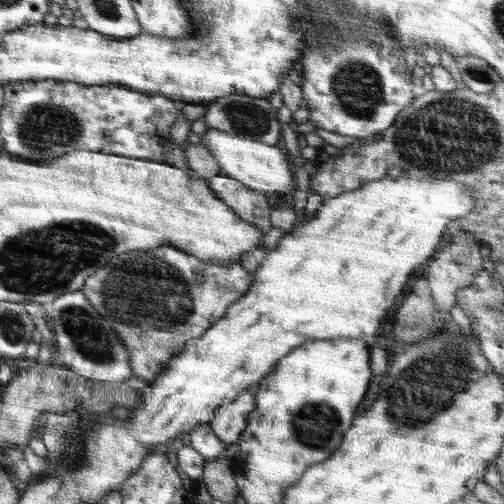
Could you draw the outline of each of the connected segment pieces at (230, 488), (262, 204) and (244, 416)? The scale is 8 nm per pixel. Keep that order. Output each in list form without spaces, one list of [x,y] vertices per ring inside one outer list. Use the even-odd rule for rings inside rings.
[[[221,457],[207,460],[205,462],[205,467],[200,481],[204,482],[208,492],[210,493],[210,496],[212,496],[214,499],[230,503],[239,501],[239,490],[236,486],[236,481],[234,480],[234,472],[228,458]]]
[[[214,176],[207,180],[207,186],[216,194],[216,198],[224,202],[242,221],[248,222],[266,234],[271,228],[272,203],[264,194],[247,188],[236,180],[226,176]],[[260,208],[263,216],[254,218],[252,209]]]
[[[256,387],[242,390],[234,401],[216,409],[210,426],[226,448],[228,444],[237,442],[240,438],[240,433],[246,428],[248,416],[254,408],[256,408]]]

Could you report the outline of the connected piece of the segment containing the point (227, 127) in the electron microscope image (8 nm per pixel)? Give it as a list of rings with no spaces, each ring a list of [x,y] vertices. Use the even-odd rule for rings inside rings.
[[[228,94],[206,105],[206,114],[202,118],[207,128],[222,130],[228,134],[236,134],[247,137],[266,145],[274,146],[280,140],[280,121],[277,117],[277,109],[268,98],[256,98],[246,94]]]

